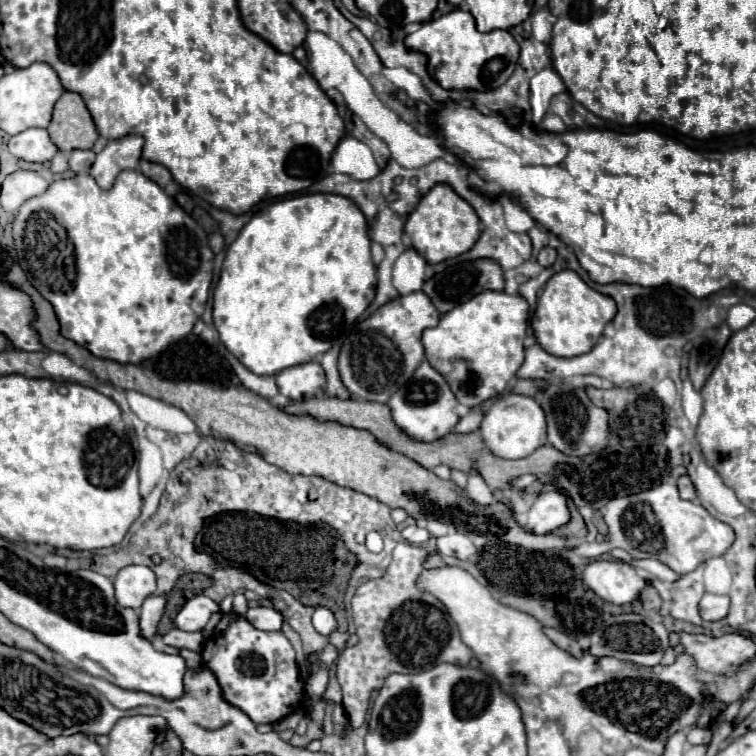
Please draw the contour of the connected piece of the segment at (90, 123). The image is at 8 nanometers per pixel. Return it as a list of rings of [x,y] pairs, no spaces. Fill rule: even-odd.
[[[64,92],[60,96],[54,106],[54,116],[48,126],[48,134],[52,142],[64,152],[94,146],[98,130],[80,94]]]

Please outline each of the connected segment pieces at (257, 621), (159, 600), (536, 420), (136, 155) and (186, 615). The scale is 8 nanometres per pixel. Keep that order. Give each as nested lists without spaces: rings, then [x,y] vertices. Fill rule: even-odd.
[[[254,606],[254,608],[250,608],[246,612],[246,618],[258,630],[280,630],[282,624],[284,624],[284,616],[278,610],[266,608],[266,606]]]
[[[152,594],[150,598],[146,598],[146,602],[140,608],[140,628],[148,640],[154,640],[156,636],[156,626],[162,618],[164,606],[166,606],[166,596]]]
[[[514,392],[512,394],[504,394],[484,414],[482,424],[480,424],[480,436],[482,436],[484,444],[486,444],[486,448],[498,458],[506,458],[506,460],[526,458],[538,446],[548,444],[544,410],[538,406],[538,402],[532,396],[514,394]]]
[[[122,136],[118,140],[110,140],[106,148],[96,154],[96,162],[90,168],[90,176],[100,188],[108,190],[122,170],[138,168],[142,146],[142,136]]]
[[[198,594],[194,596],[194,600],[188,600],[182,610],[178,612],[176,616],[176,628],[180,630],[186,630],[186,632],[202,632],[210,620],[210,616],[214,612],[218,612],[218,604],[204,596],[204,594]]]

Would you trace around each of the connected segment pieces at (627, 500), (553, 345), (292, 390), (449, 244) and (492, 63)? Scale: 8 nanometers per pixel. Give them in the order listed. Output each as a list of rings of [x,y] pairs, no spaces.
[[[660,484],[640,494],[614,498],[604,508],[604,520],[610,530],[608,548],[622,548],[632,558],[660,560],[678,574],[688,574],[702,562],[722,556],[734,542],[734,530],[699,504],[697,493],[696,500],[682,500],[676,484]]]
[[[562,270],[554,274],[538,300],[538,308],[532,318],[536,340],[540,338],[542,350],[562,358],[574,358],[586,354],[602,336],[604,326],[614,318],[616,306],[610,296],[592,290],[574,270]]]
[[[306,362],[276,374],[276,384],[280,394],[292,400],[310,400],[324,388],[326,374],[318,362]]]
[[[438,184],[420,200],[418,208],[410,214],[404,230],[410,236],[414,250],[418,250],[418,254],[422,254],[428,264],[440,264],[448,258],[456,258],[468,252],[474,246],[474,242],[480,238],[480,220],[474,208],[450,186]]]
[[[452,10],[440,18],[428,20],[420,30],[406,36],[406,46],[428,56],[430,74],[444,88],[472,88],[472,90],[494,90],[502,86],[514,72],[518,60],[518,44],[508,30],[492,30],[482,34],[474,26],[474,16],[464,10]]]

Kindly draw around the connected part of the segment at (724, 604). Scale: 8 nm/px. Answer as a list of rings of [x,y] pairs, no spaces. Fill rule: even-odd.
[[[704,594],[700,600],[700,616],[702,616],[702,620],[708,620],[708,622],[722,620],[728,614],[728,608],[730,608],[728,596]]]

